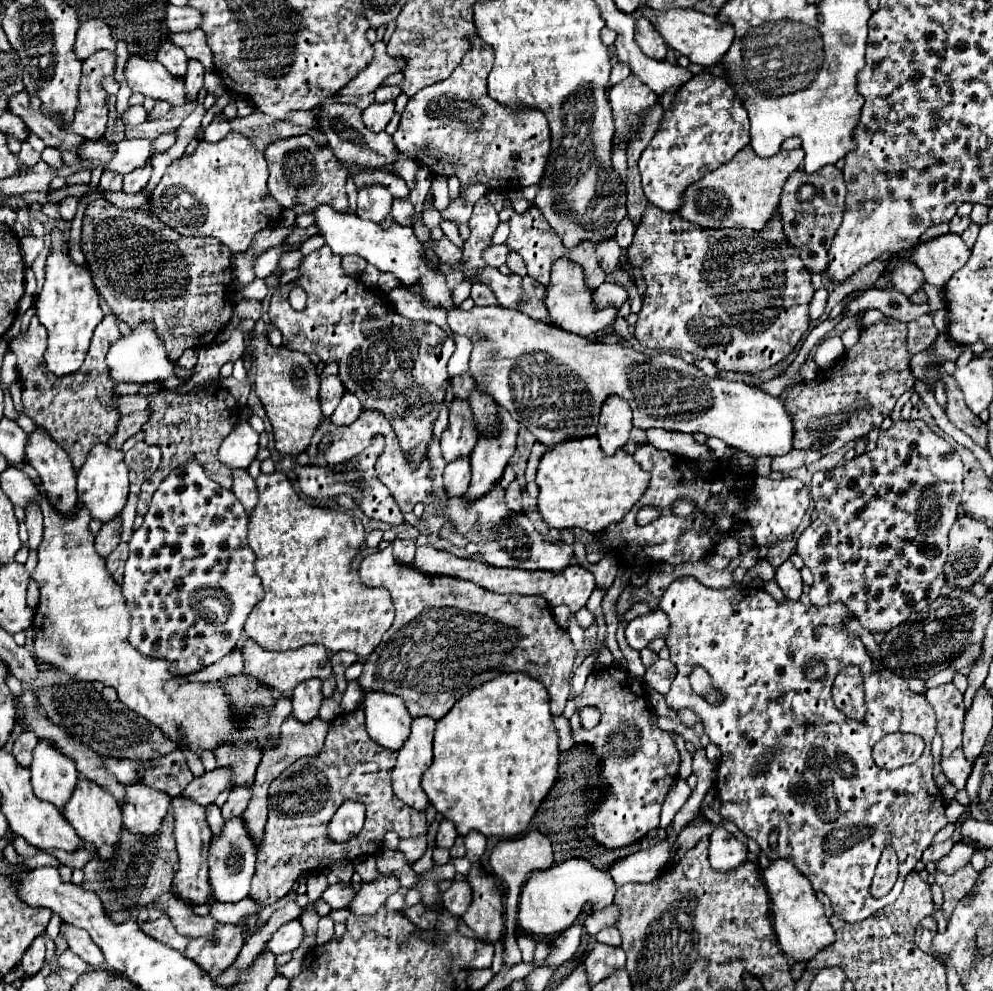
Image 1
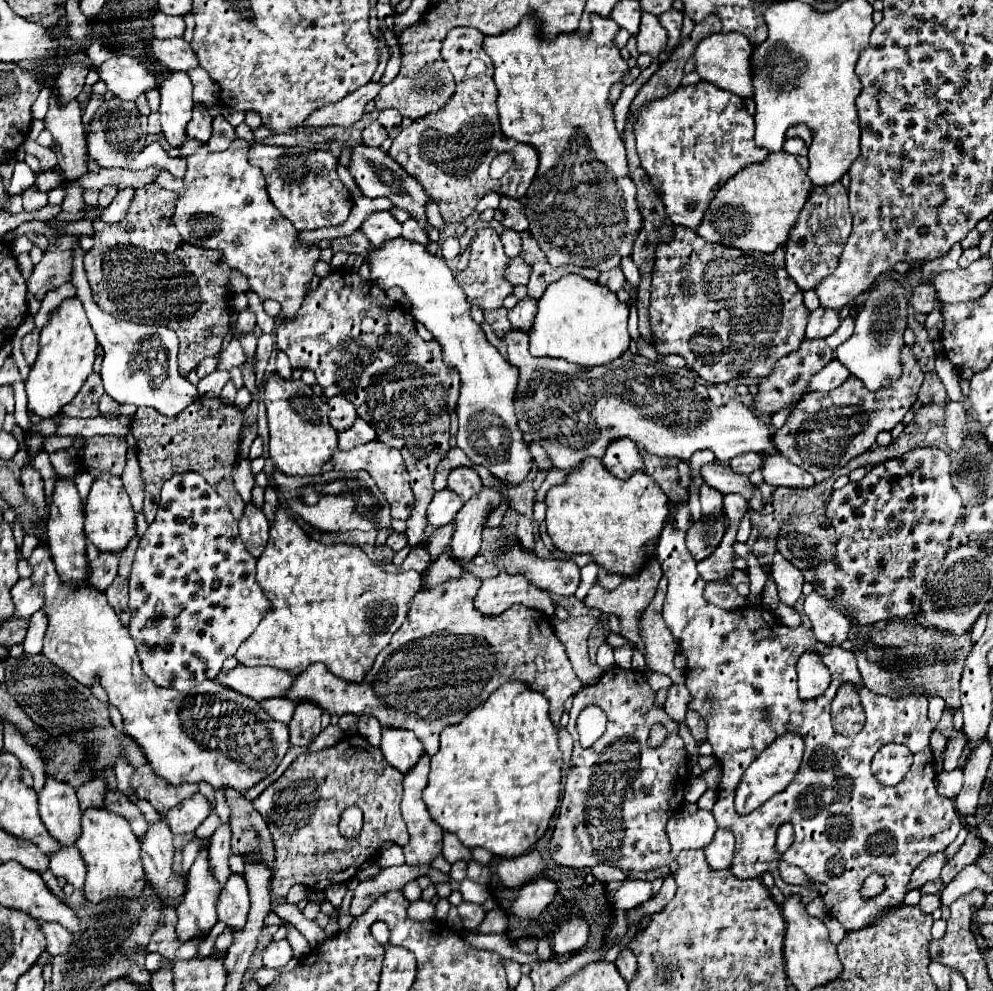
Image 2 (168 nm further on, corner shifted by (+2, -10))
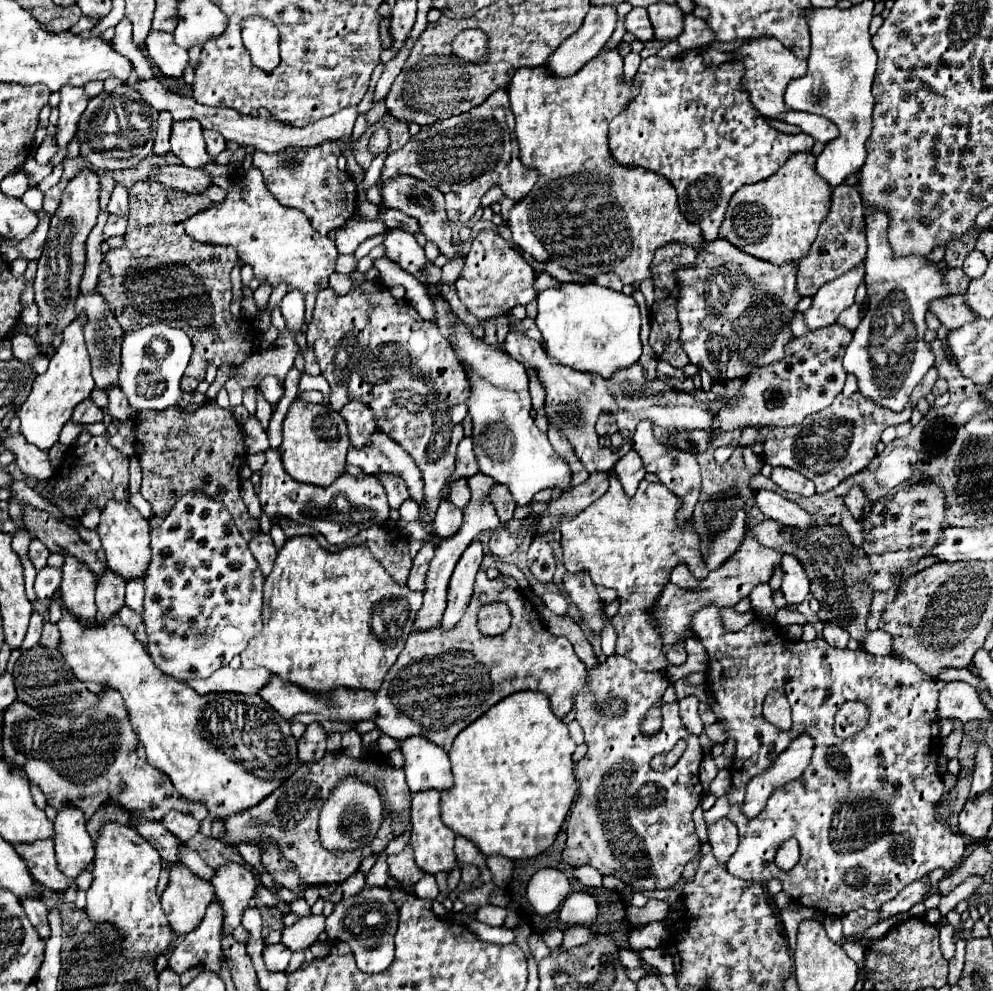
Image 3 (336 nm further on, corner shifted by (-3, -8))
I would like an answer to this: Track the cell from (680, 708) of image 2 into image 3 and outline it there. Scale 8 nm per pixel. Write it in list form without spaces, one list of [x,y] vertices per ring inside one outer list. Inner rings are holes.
[[[688,695],[688,697],[684,697],[684,699],[678,701],[682,725],[684,725],[690,733],[694,733],[694,735],[700,735],[700,733],[704,731],[704,725],[702,725],[702,721],[700,721],[700,717],[698,717],[698,703],[700,703],[700,701],[698,701],[696,695]]]

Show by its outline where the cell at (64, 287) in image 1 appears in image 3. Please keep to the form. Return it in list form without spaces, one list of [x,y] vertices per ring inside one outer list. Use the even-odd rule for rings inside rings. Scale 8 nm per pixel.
[[[76,317],[68,329],[64,329],[64,341],[56,349],[56,353],[50,357],[50,367],[44,375],[38,375],[28,399],[18,409],[18,417],[22,421],[20,431],[26,437],[28,443],[40,447],[42,451],[48,451],[60,435],[60,429],[64,423],[72,417],[72,409],[88,397],[94,389],[92,373],[90,373],[90,357],[84,343],[84,317]]]

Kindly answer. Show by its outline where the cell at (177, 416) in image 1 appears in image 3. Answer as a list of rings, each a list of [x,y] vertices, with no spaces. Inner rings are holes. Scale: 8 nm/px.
[[[210,401],[202,403],[202,407],[190,415],[180,407],[138,415],[136,451],[144,471],[140,493],[152,505],[152,527],[162,525],[164,517],[184,491],[204,489],[228,507],[246,541],[260,529],[258,521],[248,513],[240,497],[240,467],[246,463],[246,447],[242,427],[232,411],[218,407],[216,401]]]

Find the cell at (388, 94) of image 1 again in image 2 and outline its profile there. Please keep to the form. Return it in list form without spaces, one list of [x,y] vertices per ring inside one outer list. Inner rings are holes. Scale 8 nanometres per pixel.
[[[381,111],[377,121],[387,129],[389,137],[395,139],[395,137],[399,135],[399,131],[401,131],[401,119],[403,119],[403,117],[399,115],[399,111]]]

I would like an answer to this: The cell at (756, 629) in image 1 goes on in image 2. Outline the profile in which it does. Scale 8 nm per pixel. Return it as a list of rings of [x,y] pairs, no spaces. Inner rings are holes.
[[[671,523],[665,525],[659,545],[657,545],[657,561],[663,567],[663,573],[669,577],[669,589],[663,603],[663,619],[667,627],[671,629],[673,637],[679,643],[679,653],[687,659],[685,667],[685,685],[693,695],[691,709],[699,711],[707,721],[707,741],[713,745],[713,755],[721,763],[721,785],[717,791],[717,803],[713,807],[713,815],[719,827],[731,827],[735,831],[735,855],[731,861],[731,873],[737,879],[755,879],[763,873],[771,873],[775,877],[775,885],[783,891],[783,895],[799,895],[801,903],[807,905],[815,897],[821,897],[825,901],[827,911],[841,921],[841,925],[847,931],[863,929],[869,921],[875,919],[875,915],[887,907],[887,905],[901,905],[907,893],[907,883],[911,879],[911,873],[925,861],[929,855],[935,855],[939,851],[945,851],[957,837],[959,829],[963,827],[963,821],[959,815],[955,815],[955,805],[947,797],[939,797],[935,791],[935,767],[933,767],[933,753],[929,749],[929,735],[935,729],[935,725],[927,717],[929,697],[919,695],[911,681],[903,681],[899,677],[899,689],[903,691],[901,697],[891,695],[877,695],[871,693],[863,683],[861,675],[857,671],[857,661],[851,651],[845,651],[841,647],[831,647],[825,643],[819,643],[807,625],[799,625],[795,629],[789,629],[777,621],[777,617],[759,605],[727,611],[721,607],[711,605],[703,597],[705,583],[697,573],[697,563],[691,559],[691,553],[685,547],[685,531],[675,529]],[[811,647],[815,653],[819,653],[823,665],[831,673],[831,685],[829,689],[815,697],[815,699],[801,699],[797,691],[797,661],[799,657]],[[841,683],[853,683],[857,687],[857,693],[861,697],[861,705],[865,709],[867,721],[865,727],[857,737],[841,737],[833,733],[831,727],[831,699],[835,697]],[[791,715],[801,715],[801,725],[791,725]],[[789,731],[797,731],[801,737],[805,737],[805,757],[803,765],[793,779],[793,783],[781,791],[779,795],[771,797],[767,803],[763,803],[759,809],[755,809],[751,815],[739,817],[733,811],[733,797],[735,787],[743,775],[743,771],[759,757],[759,753],[769,747],[775,737],[785,735]],[[891,741],[911,741],[911,753],[913,753],[913,765],[905,779],[897,783],[895,787],[887,787],[875,779],[871,773],[871,759],[883,745]],[[783,823],[791,823],[795,829],[795,841],[785,853],[775,851],[775,839],[777,829]],[[779,861],[785,861],[789,865],[797,865],[805,871],[811,883],[827,885],[827,893],[821,895],[813,887],[801,887],[801,885],[787,885],[779,877]],[[871,873],[881,873],[885,881],[885,891],[869,901],[861,899],[861,887],[863,881]]]

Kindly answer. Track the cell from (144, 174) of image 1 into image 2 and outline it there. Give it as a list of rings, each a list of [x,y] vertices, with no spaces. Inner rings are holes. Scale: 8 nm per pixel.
[[[121,189],[121,191],[117,193],[117,197],[113,199],[113,203],[103,211],[101,219],[103,219],[105,223],[119,223],[119,221],[125,217],[131,199],[133,199],[133,189]]]

